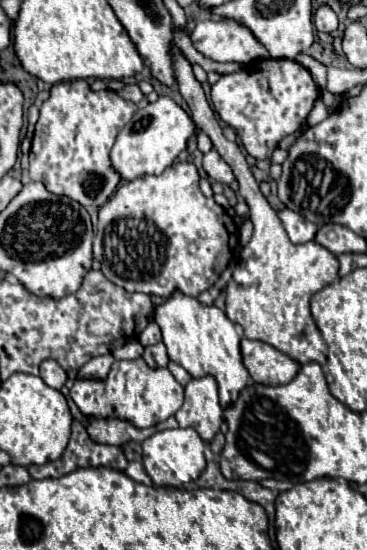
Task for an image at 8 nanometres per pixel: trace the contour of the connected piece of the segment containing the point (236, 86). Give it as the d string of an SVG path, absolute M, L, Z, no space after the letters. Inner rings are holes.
M273 58L259 60L259 62L243 66L235 74L223 74L219 78L219 82L211 86L211 100L213 100L213 106L215 106L217 114L231 128L235 128L235 132L241 138L241 144L245 146L245 150L257 160L271 158L279 140L299 130L299 126L305 122L305 118L311 112L313 102L317 98L319 98L319 88L315 86L311 74L295 60L273 60Z

